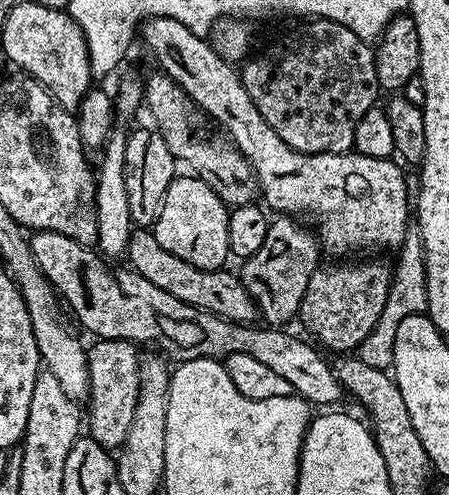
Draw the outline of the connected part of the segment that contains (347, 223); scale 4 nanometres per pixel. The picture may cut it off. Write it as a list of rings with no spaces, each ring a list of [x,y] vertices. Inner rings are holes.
[[[148,17],[141,26],[141,41],[142,37],[148,51],[155,56],[155,61],[159,64],[156,66],[172,77],[204,114],[207,112],[217,124],[227,128],[226,136],[234,141],[235,146],[243,152],[243,158],[253,167],[258,192],[264,197],[262,200],[272,210],[275,208],[274,212],[279,215],[294,215],[299,219],[315,217],[313,229],[324,254],[332,253],[335,256],[332,258],[343,259],[348,255],[364,254],[361,253],[364,249],[395,251],[403,244],[409,232],[407,220],[412,220],[413,217],[413,201],[412,198],[407,198],[407,177],[403,174],[404,166],[398,160],[385,157],[373,159],[369,155],[361,155],[354,151],[297,151],[289,147],[289,143],[285,143],[285,139],[281,139],[281,135],[277,135],[277,131],[273,131],[273,127],[269,127],[265,119],[261,119],[261,111],[253,107],[253,99],[249,99],[249,91],[245,91],[240,70],[232,62],[226,61],[210,40],[193,35],[193,31],[185,27],[185,23],[177,23],[177,19],[168,17]]]

